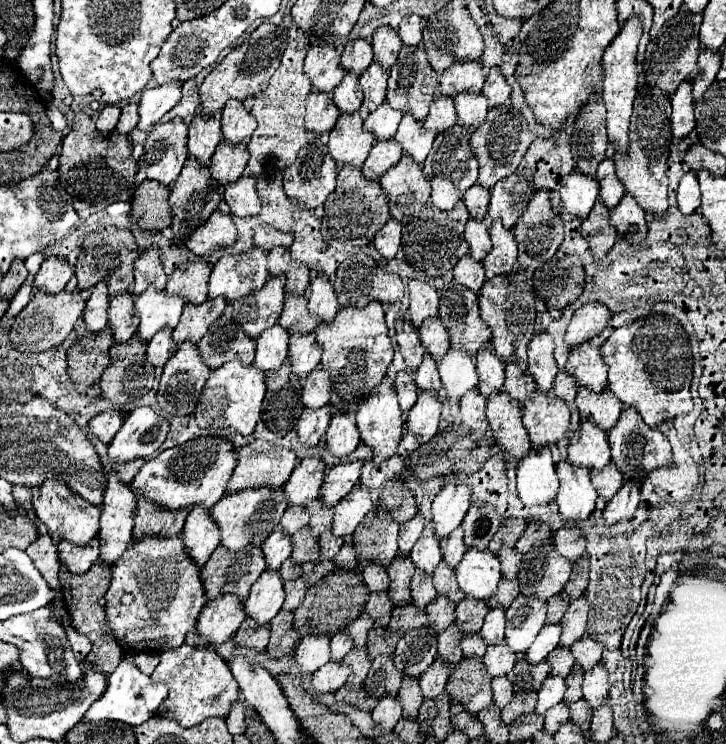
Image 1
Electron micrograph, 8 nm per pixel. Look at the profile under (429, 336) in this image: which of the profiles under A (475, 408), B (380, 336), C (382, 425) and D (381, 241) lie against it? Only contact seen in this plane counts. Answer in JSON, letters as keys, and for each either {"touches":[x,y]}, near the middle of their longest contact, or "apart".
{"A":"apart","B":"apart","C":"apart","D":"apart"}

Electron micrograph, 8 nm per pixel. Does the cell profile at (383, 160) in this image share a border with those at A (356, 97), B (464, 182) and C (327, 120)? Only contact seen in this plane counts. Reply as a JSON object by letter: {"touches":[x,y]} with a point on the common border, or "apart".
{"A":"apart","B":"apart","C":"apart"}

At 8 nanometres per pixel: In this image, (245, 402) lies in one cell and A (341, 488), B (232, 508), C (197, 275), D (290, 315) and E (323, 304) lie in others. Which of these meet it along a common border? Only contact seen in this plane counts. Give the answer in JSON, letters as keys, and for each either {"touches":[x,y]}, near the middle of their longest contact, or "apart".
{"A":"apart","B":"apart","C":"apart","D":"apart","E":"apart"}

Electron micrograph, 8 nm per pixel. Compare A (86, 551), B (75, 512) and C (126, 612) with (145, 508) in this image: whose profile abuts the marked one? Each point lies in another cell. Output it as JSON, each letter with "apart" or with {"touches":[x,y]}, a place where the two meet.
{"A":"apart","B":"apart","C":{"touches":[156,534]}}

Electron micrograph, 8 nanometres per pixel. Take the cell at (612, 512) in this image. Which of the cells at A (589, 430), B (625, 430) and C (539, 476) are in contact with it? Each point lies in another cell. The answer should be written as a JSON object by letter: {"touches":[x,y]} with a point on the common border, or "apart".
{"A":"apart","B":{"touches":[632,481]},"C":"apart"}

